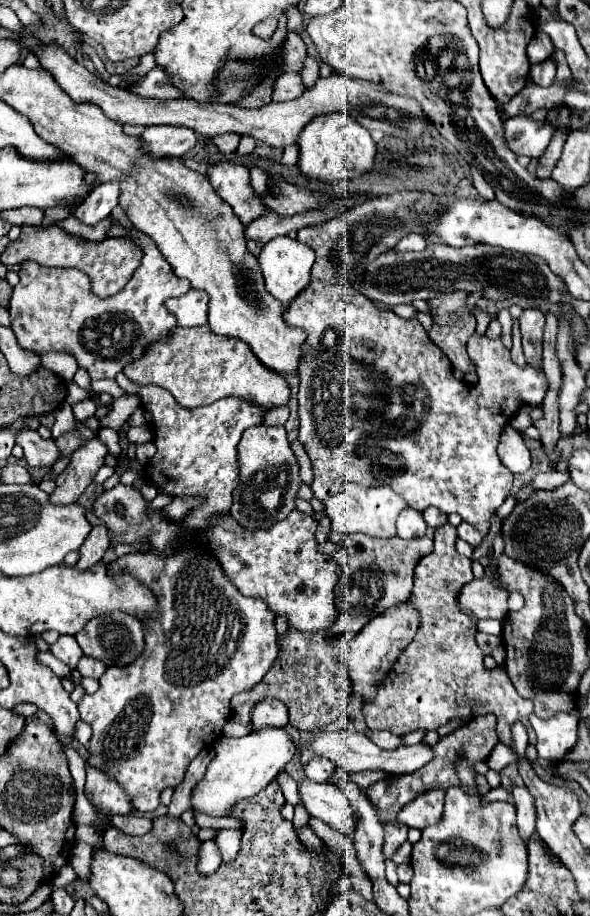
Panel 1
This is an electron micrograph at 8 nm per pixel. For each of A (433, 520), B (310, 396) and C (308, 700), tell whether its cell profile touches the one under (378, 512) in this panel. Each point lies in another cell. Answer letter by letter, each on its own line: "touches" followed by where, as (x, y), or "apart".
A: apart
B: touches (370, 485)
C: touches (371, 535)

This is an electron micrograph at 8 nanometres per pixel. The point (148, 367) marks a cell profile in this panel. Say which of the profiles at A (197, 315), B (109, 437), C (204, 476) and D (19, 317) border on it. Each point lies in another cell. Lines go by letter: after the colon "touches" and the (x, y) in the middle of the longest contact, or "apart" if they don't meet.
A: touches (192, 326)
B: apart
C: touches (196, 406)
D: touches (148, 348)

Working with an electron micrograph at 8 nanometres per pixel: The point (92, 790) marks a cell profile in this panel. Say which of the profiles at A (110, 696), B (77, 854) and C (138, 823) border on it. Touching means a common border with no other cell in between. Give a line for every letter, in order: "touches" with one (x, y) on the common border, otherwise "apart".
A: touches (115, 782)
B: apart
C: touches (120, 814)

